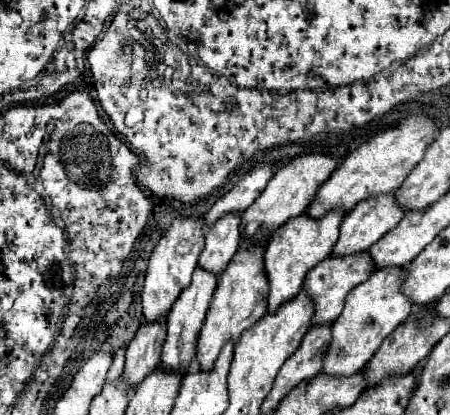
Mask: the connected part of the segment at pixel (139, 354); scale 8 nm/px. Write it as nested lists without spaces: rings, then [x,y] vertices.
[[[166,319],[162,323],[144,323],[126,351],[126,365],[124,365],[124,379],[130,387],[136,387],[146,375],[150,375],[158,363],[162,345],[166,339]]]

